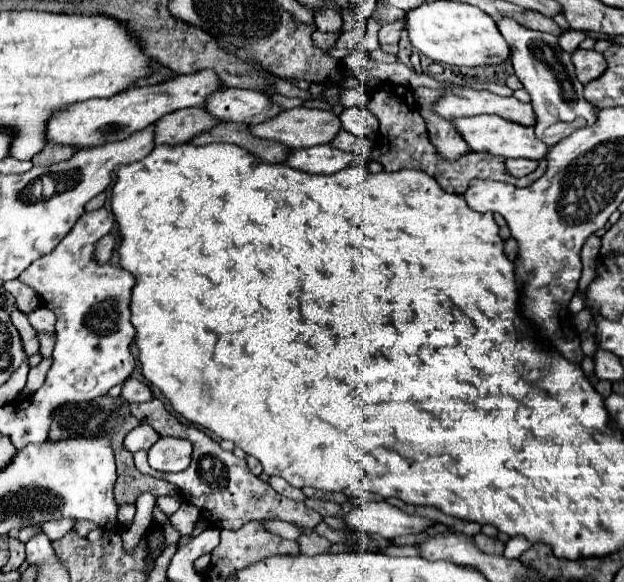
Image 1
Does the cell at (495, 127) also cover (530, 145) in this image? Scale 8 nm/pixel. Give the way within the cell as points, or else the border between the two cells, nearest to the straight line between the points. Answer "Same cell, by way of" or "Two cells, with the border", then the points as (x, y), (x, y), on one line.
Same cell, by way of (503, 131)

